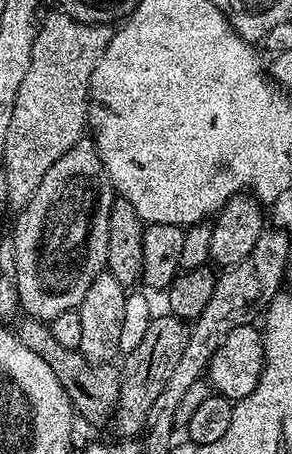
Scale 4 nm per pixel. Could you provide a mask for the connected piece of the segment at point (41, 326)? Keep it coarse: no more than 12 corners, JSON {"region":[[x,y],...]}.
{"region":[[43,319],[16,333],[56,372],[77,417],[107,425],[120,400],[121,369],[64,348]]}

